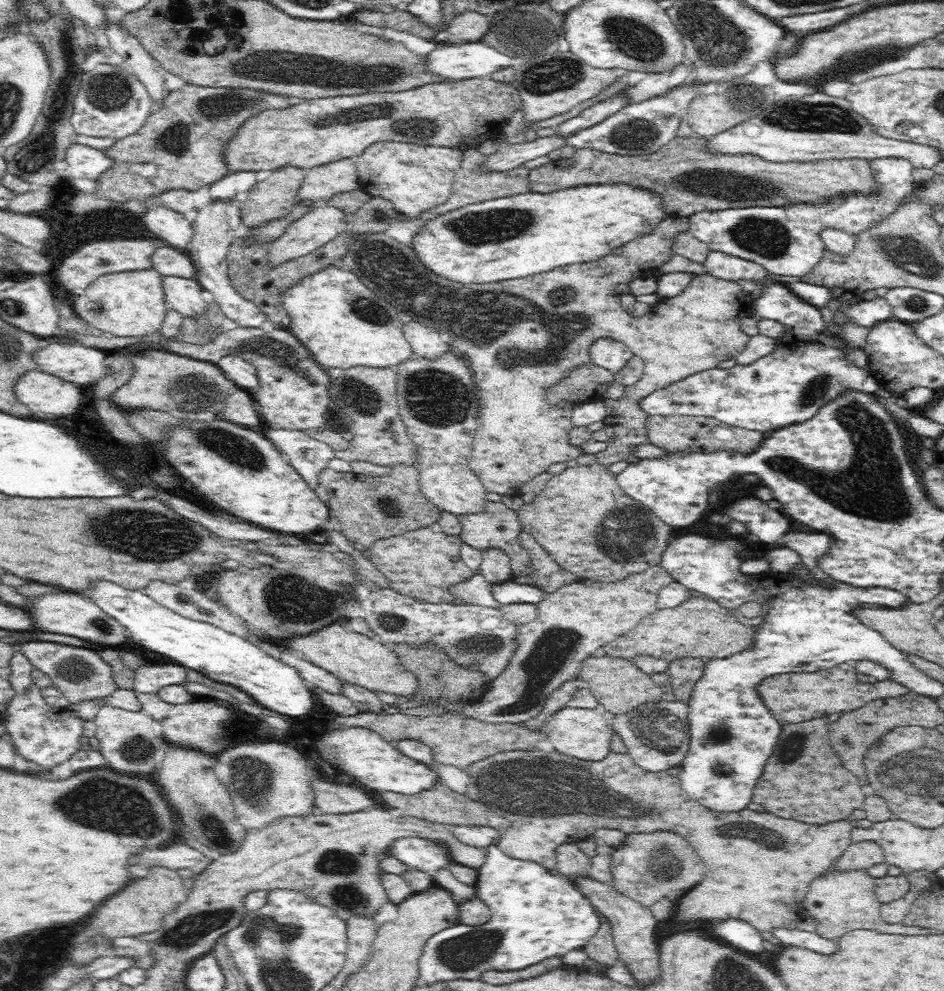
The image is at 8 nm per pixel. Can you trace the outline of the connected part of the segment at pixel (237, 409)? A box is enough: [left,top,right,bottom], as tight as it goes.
[220,389,263,428]

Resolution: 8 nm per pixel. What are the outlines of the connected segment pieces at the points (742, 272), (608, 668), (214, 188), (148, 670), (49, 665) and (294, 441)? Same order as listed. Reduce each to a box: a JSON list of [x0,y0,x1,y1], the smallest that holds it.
[[704,251,767,281],[576,656,664,714],[210,172,269,203],[134,664,186,693],[20,642,117,703],[265,426,334,489]]

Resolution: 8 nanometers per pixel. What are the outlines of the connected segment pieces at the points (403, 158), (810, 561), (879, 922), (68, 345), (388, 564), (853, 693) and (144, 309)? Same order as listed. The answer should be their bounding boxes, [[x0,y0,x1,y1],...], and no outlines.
[[354,142,463,231],[778,530,831,580],[800,871,926,938],[32,342,104,386],[370,528,476,603],[755,663,909,726],[70,270,169,336]]

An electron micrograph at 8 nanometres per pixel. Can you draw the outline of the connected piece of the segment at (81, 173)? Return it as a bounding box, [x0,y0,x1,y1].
[65,143,111,181]

